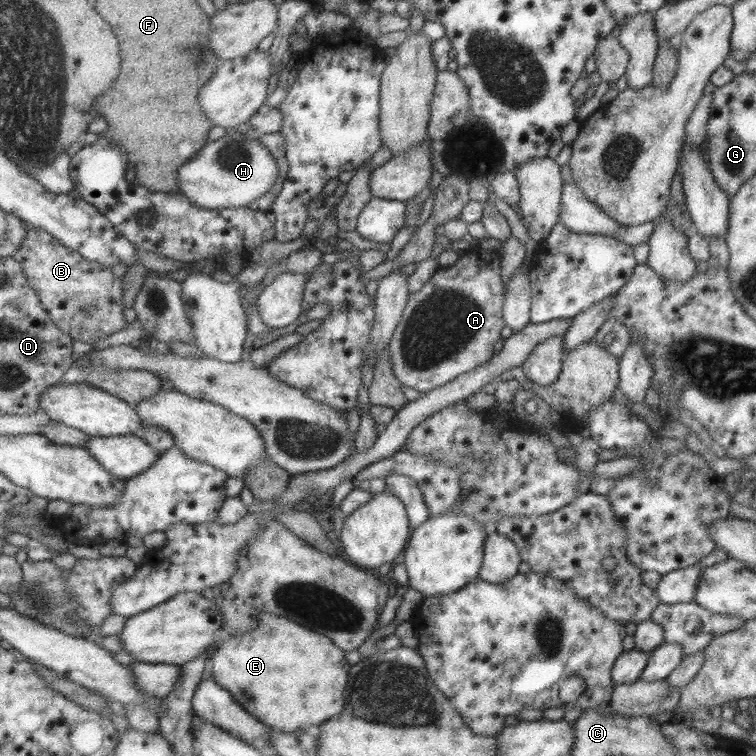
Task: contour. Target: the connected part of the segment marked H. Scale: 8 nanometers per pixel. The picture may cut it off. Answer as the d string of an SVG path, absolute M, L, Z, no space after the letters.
M243 131L230 132L203 145L193 158L176 170L178 192L195 206L207 210L246 206L263 194L276 179L276 164L256 139L245 139Z

